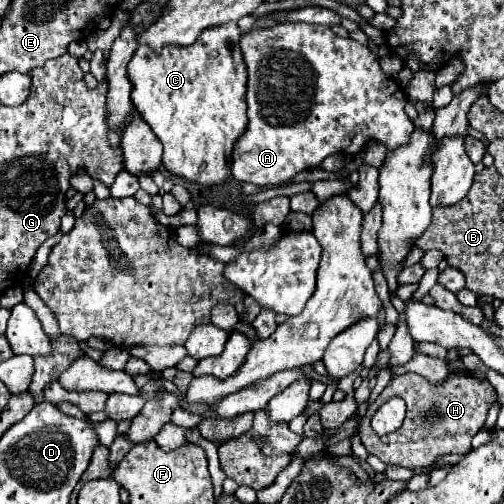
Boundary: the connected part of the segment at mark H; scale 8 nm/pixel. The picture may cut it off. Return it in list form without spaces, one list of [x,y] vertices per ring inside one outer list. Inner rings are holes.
[[[451,372],[445,384],[433,386],[419,374],[403,374],[389,382],[389,386],[379,394],[379,398],[367,408],[367,414],[359,426],[359,436],[369,454],[375,454],[379,460],[391,466],[403,468],[425,468],[433,464],[435,458],[443,454],[467,454],[471,450],[473,436],[485,424],[487,412],[495,402],[497,394],[489,382],[479,382],[467,372]],[[399,396],[407,402],[407,416],[399,430],[387,436],[377,436],[371,428],[371,418],[383,402]],[[437,426],[437,438],[431,434],[431,428]]]

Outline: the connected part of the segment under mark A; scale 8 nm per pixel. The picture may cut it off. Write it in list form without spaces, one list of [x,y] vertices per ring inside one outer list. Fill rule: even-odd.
[[[285,22],[269,30],[243,34],[241,50],[249,72],[245,94],[249,122],[231,154],[231,174],[235,180],[255,186],[277,186],[303,170],[319,168],[327,156],[340,152],[359,154],[367,142],[381,142],[387,152],[409,142],[415,126],[405,114],[407,96],[403,96],[403,88],[393,78],[385,76],[379,58],[365,44],[339,38],[329,26]]]

